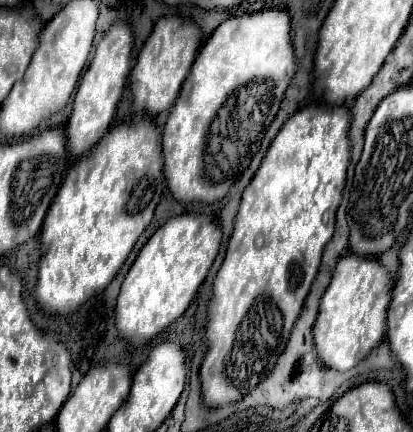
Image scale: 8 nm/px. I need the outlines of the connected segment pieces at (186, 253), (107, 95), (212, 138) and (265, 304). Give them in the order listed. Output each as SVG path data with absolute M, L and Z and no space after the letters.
M179 214L169 218L141 248L127 272L115 306L117 330L137 348L177 320L203 284L221 244L221 228L209 214Z
M115 22L105 32L103 40L97 44L95 56L77 88L73 112L67 122L67 144L73 156L83 156L85 152L89 152L109 130L117 102L123 94L127 74L131 70L131 50L133 50L133 32L125 22Z
M261 10L255 14L227 18L205 42L187 80L183 82L181 94L175 100L163 130L161 144L165 144L165 178L173 198L181 202L217 202L245 172L251 158L257 154L267 128L277 116L283 94L297 72L289 32L291 18L285 10Z
M315 104L303 106L273 138L253 182L245 188L227 256L215 276L213 298L209 304L205 334L209 350L201 364L203 402L209 408L241 400L249 394L265 376L269 376L281 350L285 350L285 342L289 340L291 328L317 274L321 252L335 230L335 212L341 204L345 172L351 158L349 126L351 112L345 106L323 110L315 108Z

